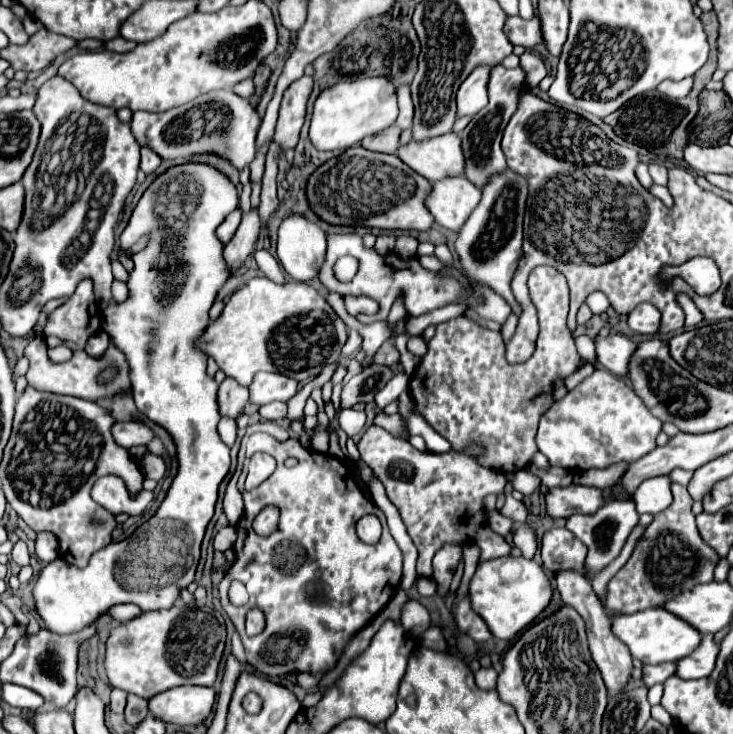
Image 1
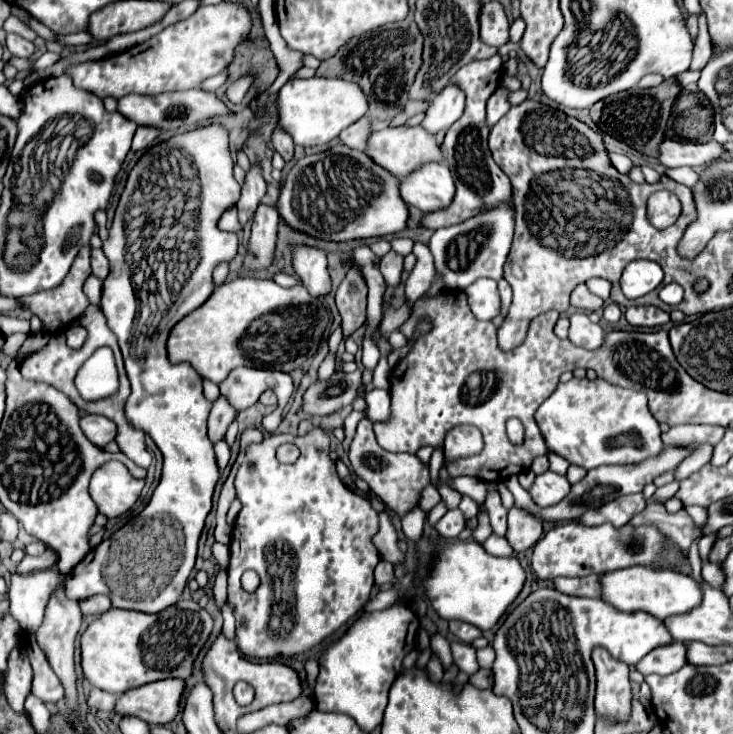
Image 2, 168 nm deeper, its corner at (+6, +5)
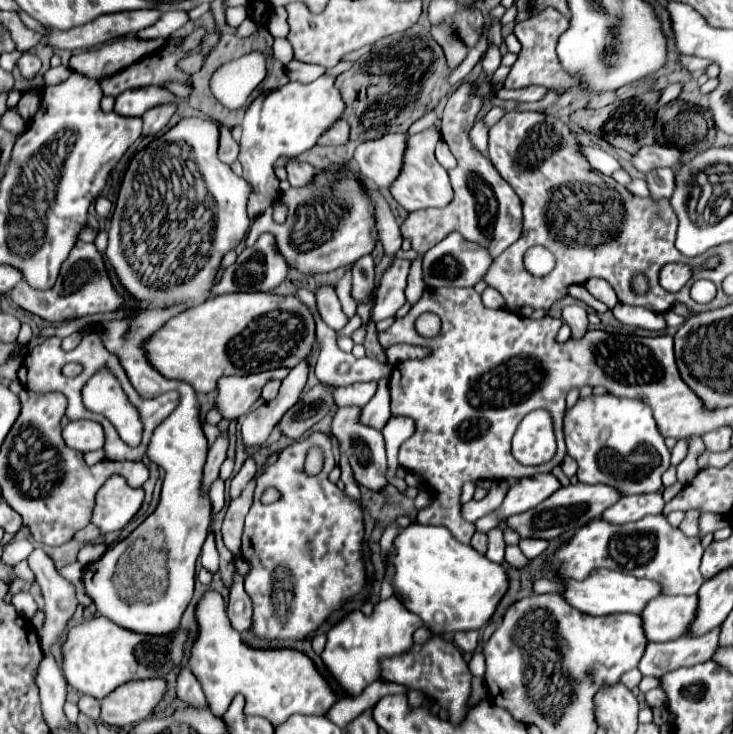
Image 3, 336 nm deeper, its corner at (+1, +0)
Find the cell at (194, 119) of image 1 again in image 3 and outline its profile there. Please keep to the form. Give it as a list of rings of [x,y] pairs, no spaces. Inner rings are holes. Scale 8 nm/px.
[[[148,86],[148,90],[128,90],[116,98],[114,112],[120,116],[142,116],[146,110],[162,106],[162,104],[172,104],[176,98],[172,92],[156,90],[154,86]]]

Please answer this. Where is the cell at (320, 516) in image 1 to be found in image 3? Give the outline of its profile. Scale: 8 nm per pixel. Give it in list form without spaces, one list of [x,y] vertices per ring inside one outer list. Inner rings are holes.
[[[312,432],[284,448],[256,484],[254,504],[246,516],[242,534],[242,558],[250,564],[244,586],[254,608],[250,632],[258,640],[304,640],[368,586],[362,554],[366,534],[364,512],[360,500],[348,496],[328,480],[334,466],[332,436],[328,432]],[[314,444],[324,450],[326,460],[324,468],[310,476],[304,472],[304,458]],[[266,488],[276,488],[280,500],[262,504],[260,496]]]

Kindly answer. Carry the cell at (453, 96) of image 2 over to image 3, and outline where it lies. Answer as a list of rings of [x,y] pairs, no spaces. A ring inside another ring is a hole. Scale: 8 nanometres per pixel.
[[[428,128],[420,134],[408,136],[408,150],[404,154],[404,170],[400,172],[400,176],[396,178],[396,182],[390,188],[396,202],[400,206],[404,206],[408,212],[422,210],[422,208],[442,208],[452,202],[454,192],[450,186],[448,172],[434,158],[434,148],[436,148],[438,140],[442,140],[440,128]]]

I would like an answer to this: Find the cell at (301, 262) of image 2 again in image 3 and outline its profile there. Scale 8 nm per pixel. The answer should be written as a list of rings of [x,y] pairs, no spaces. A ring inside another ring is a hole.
[[[324,284],[324,286],[316,288],[316,310],[318,310],[320,318],[332,330],[340,330],[348,322],[346,314],[340,308],[340,300],[338,300],[338,294],[336,294],[334,286]]]

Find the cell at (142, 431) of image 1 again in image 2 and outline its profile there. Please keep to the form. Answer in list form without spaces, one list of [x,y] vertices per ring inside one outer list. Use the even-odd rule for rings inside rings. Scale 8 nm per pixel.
[[[81,415],[83,435],[93,443],[103,447],[105,443],[115,439],[115,423],[103,415]]]

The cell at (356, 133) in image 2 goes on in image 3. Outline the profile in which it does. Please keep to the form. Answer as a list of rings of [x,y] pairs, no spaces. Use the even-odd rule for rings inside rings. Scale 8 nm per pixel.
[[[340,120],[324,138],[320,140],[320,146],[344,146],[350,140],[350,124]]]

